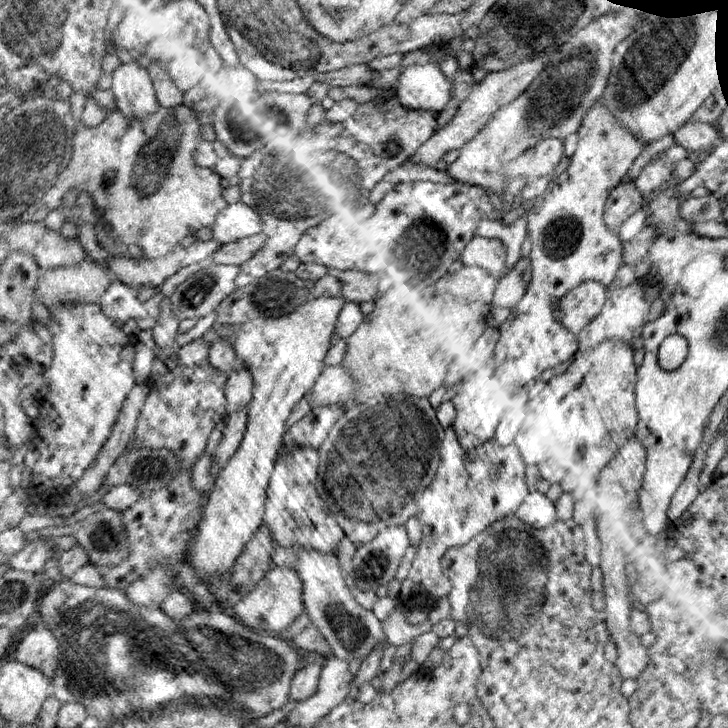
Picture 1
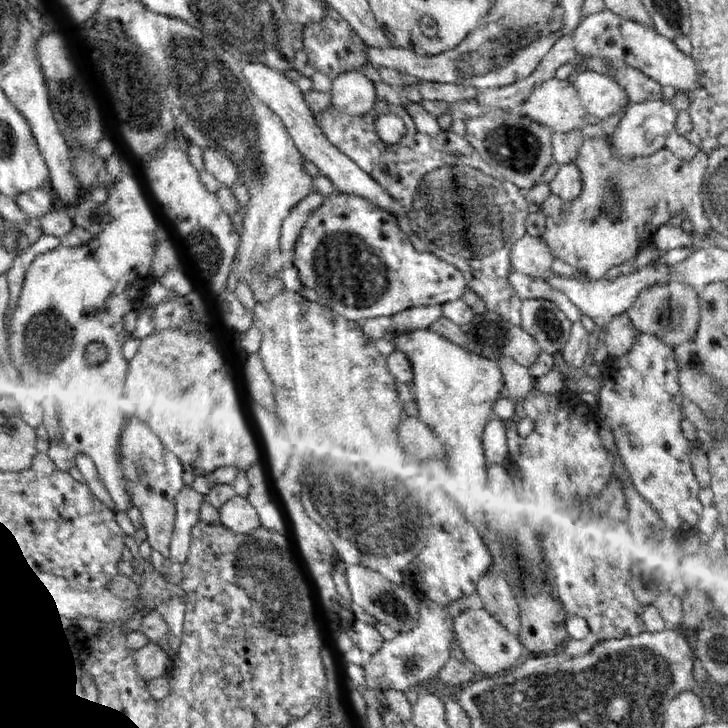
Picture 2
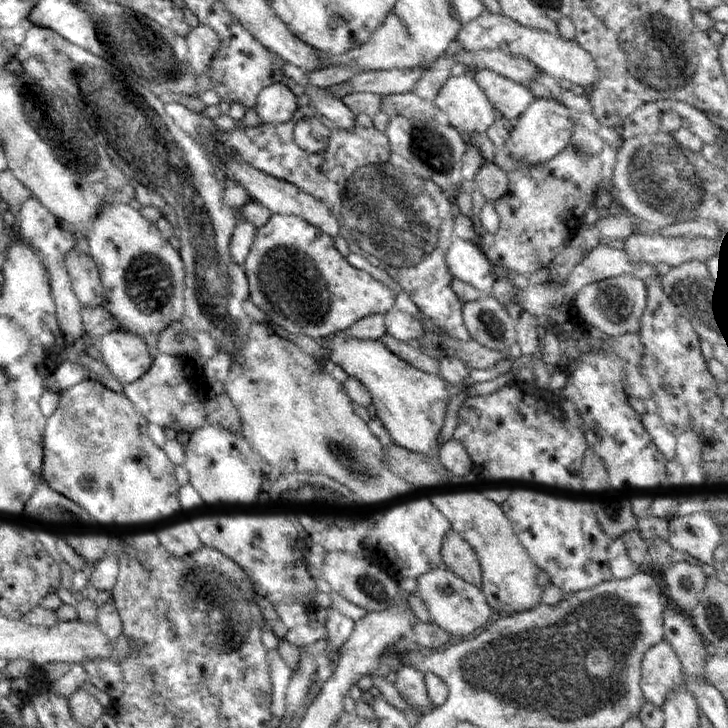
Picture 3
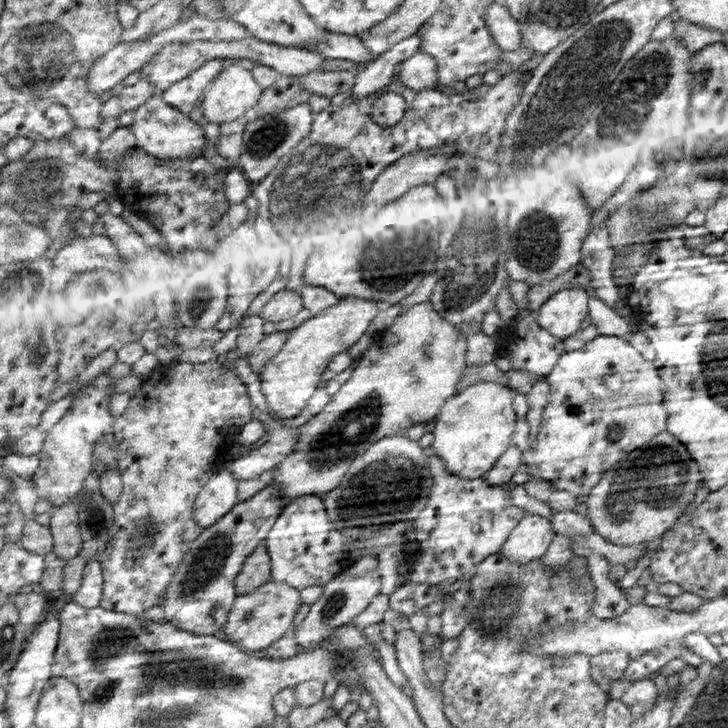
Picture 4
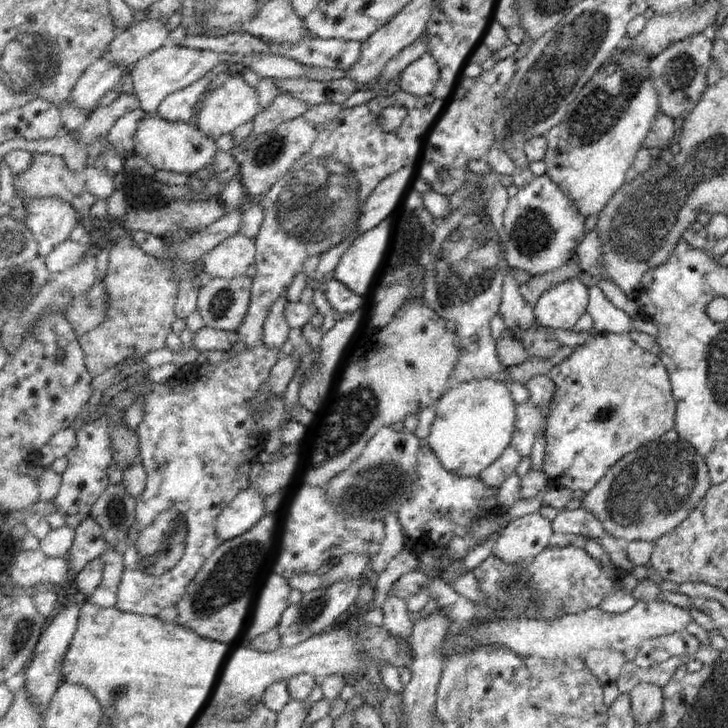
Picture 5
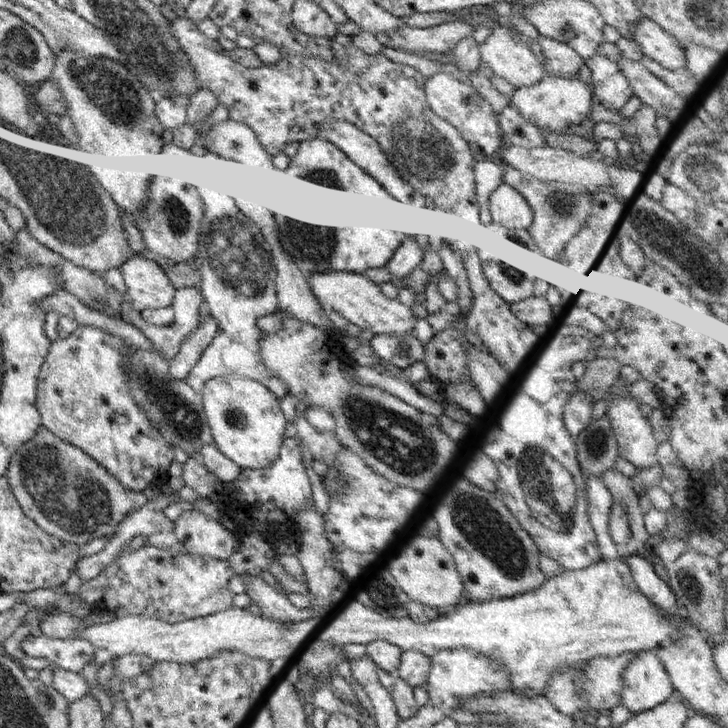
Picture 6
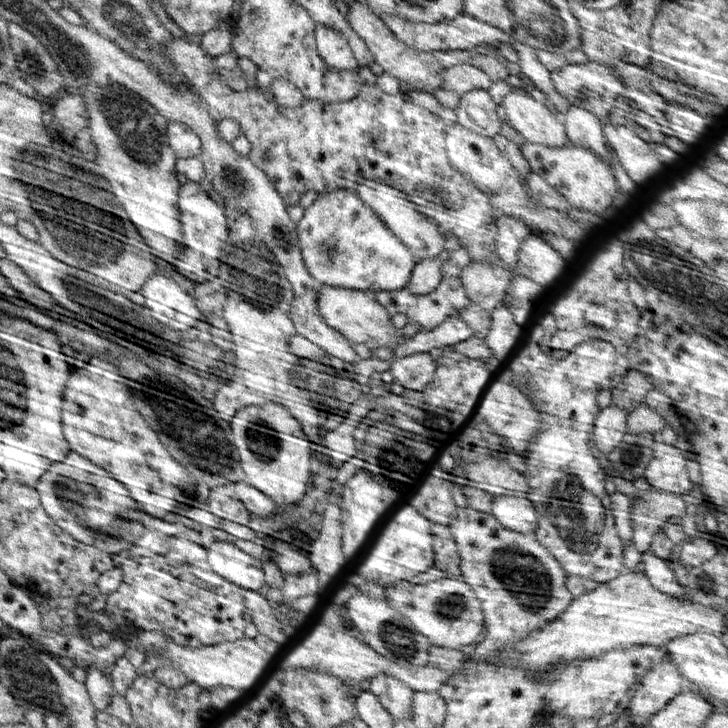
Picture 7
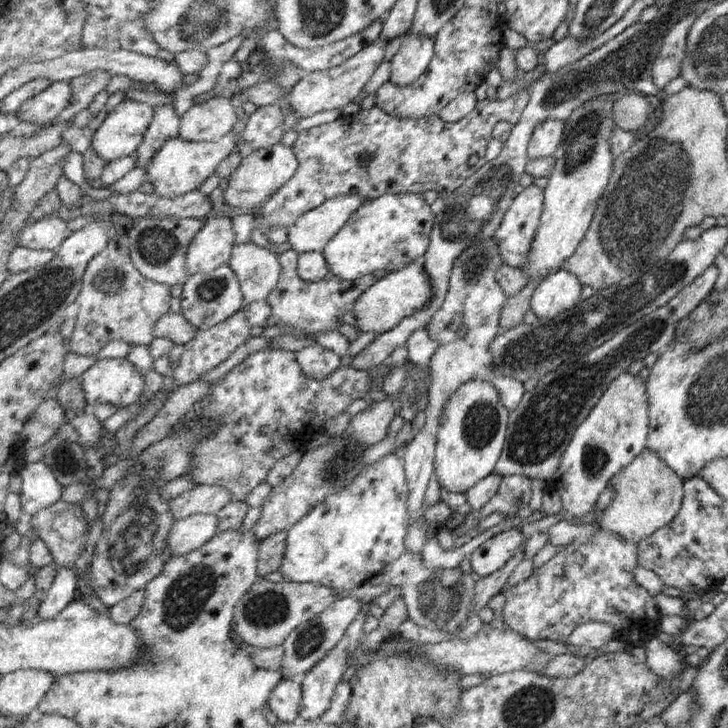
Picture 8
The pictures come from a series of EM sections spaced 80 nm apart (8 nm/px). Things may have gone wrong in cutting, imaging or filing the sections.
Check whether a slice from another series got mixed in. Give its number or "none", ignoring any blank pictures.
none

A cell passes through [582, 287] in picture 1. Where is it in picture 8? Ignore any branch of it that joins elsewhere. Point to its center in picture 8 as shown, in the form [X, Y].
[559, 291]

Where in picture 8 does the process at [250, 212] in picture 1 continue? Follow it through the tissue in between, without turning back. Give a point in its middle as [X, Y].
[213, 244]

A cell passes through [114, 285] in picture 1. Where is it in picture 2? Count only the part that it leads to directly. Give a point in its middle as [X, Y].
[620, 335]

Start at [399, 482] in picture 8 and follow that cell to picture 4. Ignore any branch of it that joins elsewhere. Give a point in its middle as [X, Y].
[304, 549]

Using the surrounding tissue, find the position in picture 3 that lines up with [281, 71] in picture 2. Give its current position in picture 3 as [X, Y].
[199, 107]

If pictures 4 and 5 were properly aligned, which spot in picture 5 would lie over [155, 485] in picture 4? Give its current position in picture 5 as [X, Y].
[183, 491]

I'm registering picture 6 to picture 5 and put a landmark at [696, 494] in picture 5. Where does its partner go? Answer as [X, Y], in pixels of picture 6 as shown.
[21, 494]

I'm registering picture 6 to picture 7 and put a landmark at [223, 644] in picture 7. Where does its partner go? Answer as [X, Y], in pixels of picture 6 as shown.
[209, 618]

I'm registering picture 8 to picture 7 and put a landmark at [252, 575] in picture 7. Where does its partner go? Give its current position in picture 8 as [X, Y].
[487, 560]

